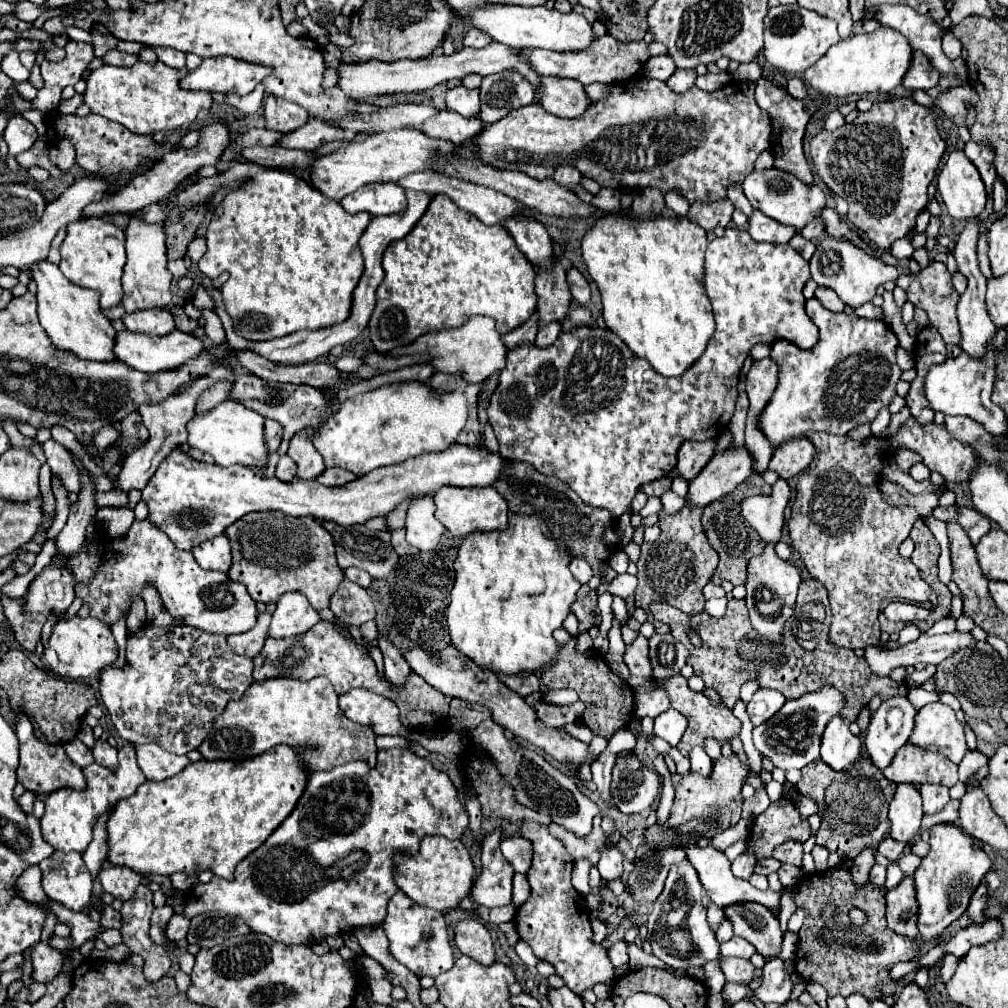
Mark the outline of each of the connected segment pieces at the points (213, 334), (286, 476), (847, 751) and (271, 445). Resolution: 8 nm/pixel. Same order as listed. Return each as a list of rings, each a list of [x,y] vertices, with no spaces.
[[[205,309],[203,311],[203,317],[205,317],[205,333],[207,333],[207,337],[213,341],[213,343],[223,343],[225,341],[225,331],[223,331],[223,327],[221,327],[221,321],[219,321],[219,317],[215,315],[215,311],[209,311],[209,309]]]
[[[283,455],[283,457],[279,459],[279,463],[277,463],[275,477],[277,477],[279,481],[291,481],[293,477],[297,477],[297,465],[295,465],[287,455]]]
[[[833,717],[821,737],[821,759],[835,771],[853,765],[861,755],[861,741],[849,731],[841,717]]]
[[[265,419],[265,441],[267,441],[267,449],[269,453],[275,453],[279,449],[279,443],[281,443],[281,425],[273,419]]]

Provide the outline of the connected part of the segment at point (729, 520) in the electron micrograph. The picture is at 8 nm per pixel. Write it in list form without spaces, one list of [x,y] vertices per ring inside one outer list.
[[[753,473],[747,481],[743,481],[737,489],[733,489],[731,493],[715,499],[711,505],[707,505],[707,509],[703,511],[703,529],[707,533],[707,539],[711,543],[711,547],[719,553],[719,567],[717,573],[721,581],[729,581],[733,585],[743,585],[745,583],[745,575],[747,575],[747,563],[751,557],[763,553],[763,539],[755,533],[755,529],[751,529],[751,525],[747,525],[747,521],[743,521],[741,515],[741,501],[745,497],[751,495],[767,495],[771,491],[771,485],[767,485],[763,481],[763,477],[759,473]]]

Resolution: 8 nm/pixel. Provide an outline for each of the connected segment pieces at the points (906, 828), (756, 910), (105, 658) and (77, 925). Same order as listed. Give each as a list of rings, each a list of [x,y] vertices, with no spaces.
[[[897,785],[895,797],[889,805],[889,823],[891,823],[891,837],[897,841],[913,843],[919,835],[923,809],[921,797],[915,785]]]
[[[745,901],[739,905],[729,905],[723,913],[731,921],[737,937],[747,939],[763,957],[777,957],[781,951],[783,933],[779,921],[775,921],[777,917],[773,917],[765,905]]]
[[[71,617],[71,619],[59,619],[53,625],[51,637],[45,645],[43,651],[43,665],[53,671],[59,677],[67,677],[67,679],[85,679],[91,675],[97,675],[103,667],[113,665],[117,659],[117,643],[113,639],[111,627],[103,625],[103,621],[95,619],[95,617]]]
[[[49,901],[49,905],[51,905],[51,909],[55,911],[57,919],[59,919],[61,923],[69,925],[69,929],[71,929],[71,935],[69,935],[71,945],[69,945],[69,949],[65,951],[65,955],[69,955],[73,949],[79,949],[85,941],[95,939],[99,933],[105,931],[105,927],[103,927],[101,923],[91,921],[91,917],[89,917],[87,913],[83,913],[83,911],[81,911],[81,913],[71,913],[71,909],[67,909],[67,907],[63,907],[63,905],[57,905],[55,901]]]

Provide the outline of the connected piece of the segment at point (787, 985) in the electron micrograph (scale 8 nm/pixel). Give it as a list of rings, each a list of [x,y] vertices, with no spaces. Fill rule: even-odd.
[[[771,959],[763,967],[763,981],[757,989],[753,989],[753,995],[763,1003],[785,1003],[791,995],[793,981],[783,969],[783,961]]]

